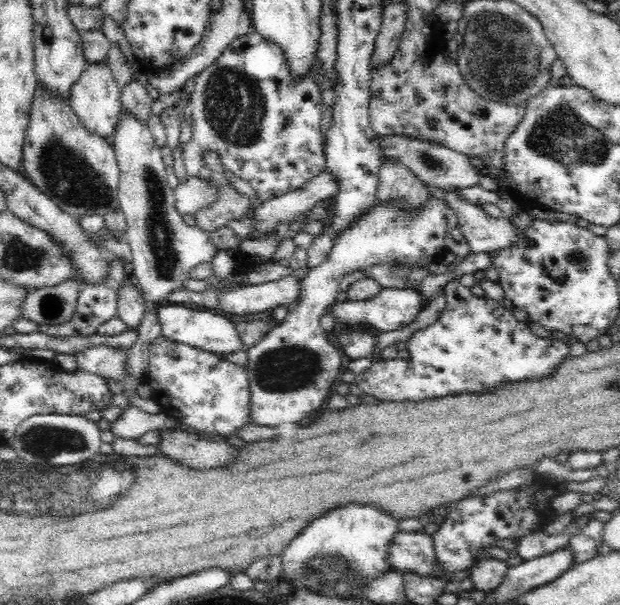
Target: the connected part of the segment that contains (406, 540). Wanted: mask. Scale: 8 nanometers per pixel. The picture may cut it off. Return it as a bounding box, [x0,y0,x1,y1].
[387,532,454,582]

